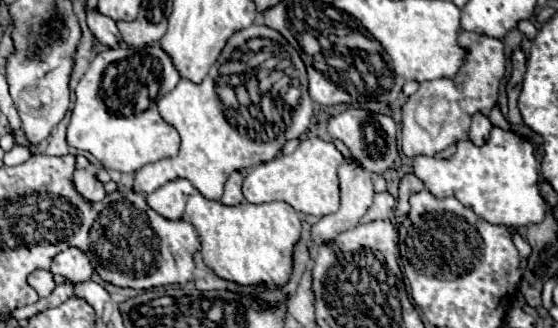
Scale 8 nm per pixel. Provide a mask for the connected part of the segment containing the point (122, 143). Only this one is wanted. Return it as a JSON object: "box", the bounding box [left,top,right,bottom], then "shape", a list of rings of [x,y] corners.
{"box":[67,43,181,173],"shape":[[[159,43],[141,51],[119,45],[117,49],[99,53],[75,87],[75,107],[71,111],[71,121],[67,127],[67,143],[79,151],[91,153],[105,169],[115,169],[121,173],[135,173],[147,163],[175,157],[179,153],[179,135],[159,117],[157,101],[175,89],[179,79],[181,77],[177,69],[171,65],[171,59],[167,53],[163,53]]]}

